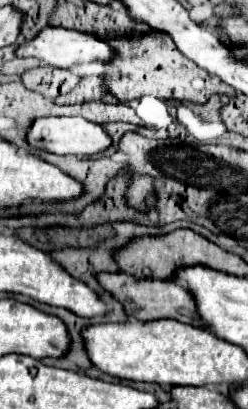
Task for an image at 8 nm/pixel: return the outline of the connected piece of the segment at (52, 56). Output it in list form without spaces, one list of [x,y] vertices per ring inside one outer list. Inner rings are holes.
[[[45,27],[25,49],[17,49],[17,57],[37,57],[43,63],[49,63],[53,67],[71,67],[75,63],[109,63],[117,57],[119,53],[103,39],[89,35],[89,33],[79,33],[73,29],[65,27]]]

